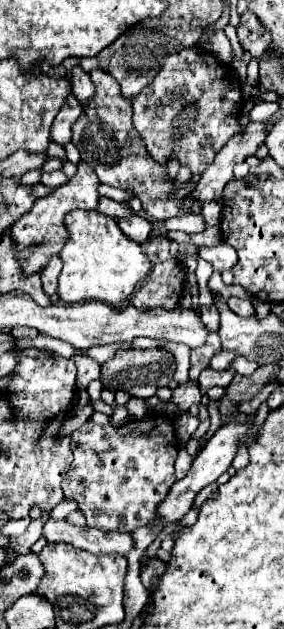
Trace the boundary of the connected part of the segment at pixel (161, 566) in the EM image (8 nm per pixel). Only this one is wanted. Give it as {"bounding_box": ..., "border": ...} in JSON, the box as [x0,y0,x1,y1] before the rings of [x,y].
{"bounding_box":[141,559,167,587],"border":[[[151,559],[151,561],[147,563],[147,567],[141,569],[141,581],[143,581],[143,585],[147,587],[147,585],[149,585],[149,579],[151,579],[153,575],[163,575],[163,573],[165,573],[165,567],[167,567],[167,563],[163,563],[163,561],[159,561],[159,559]]]}

